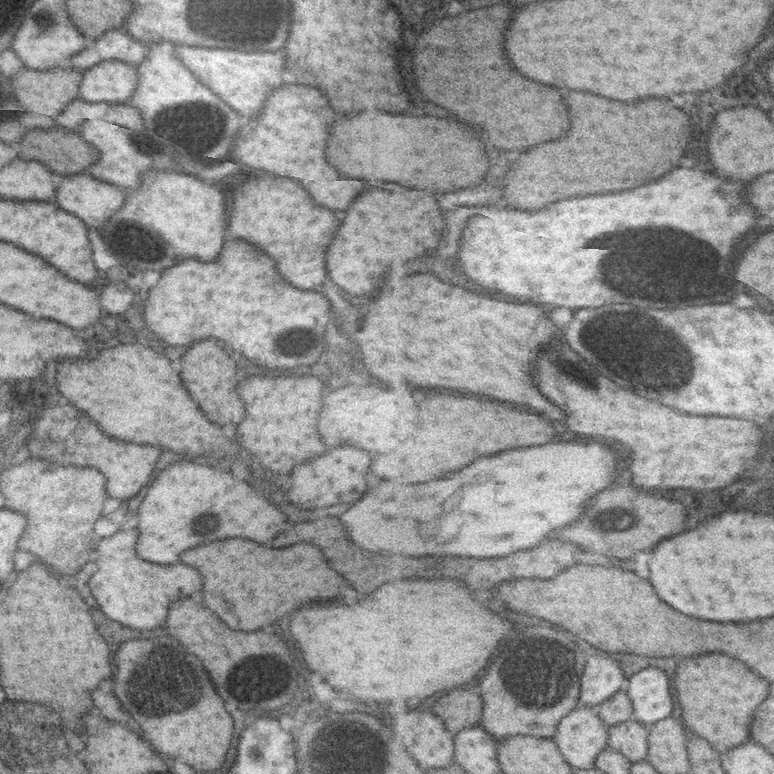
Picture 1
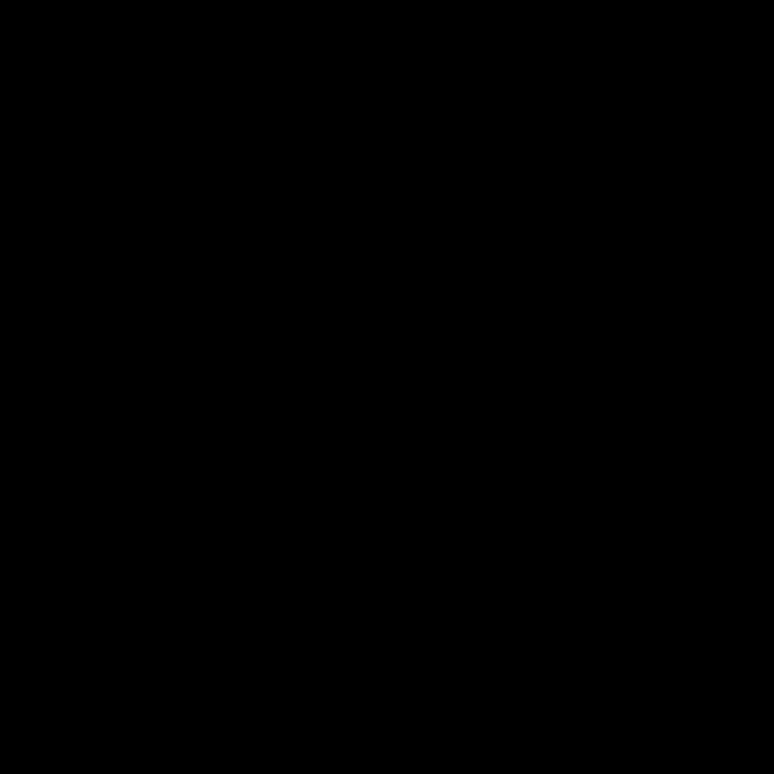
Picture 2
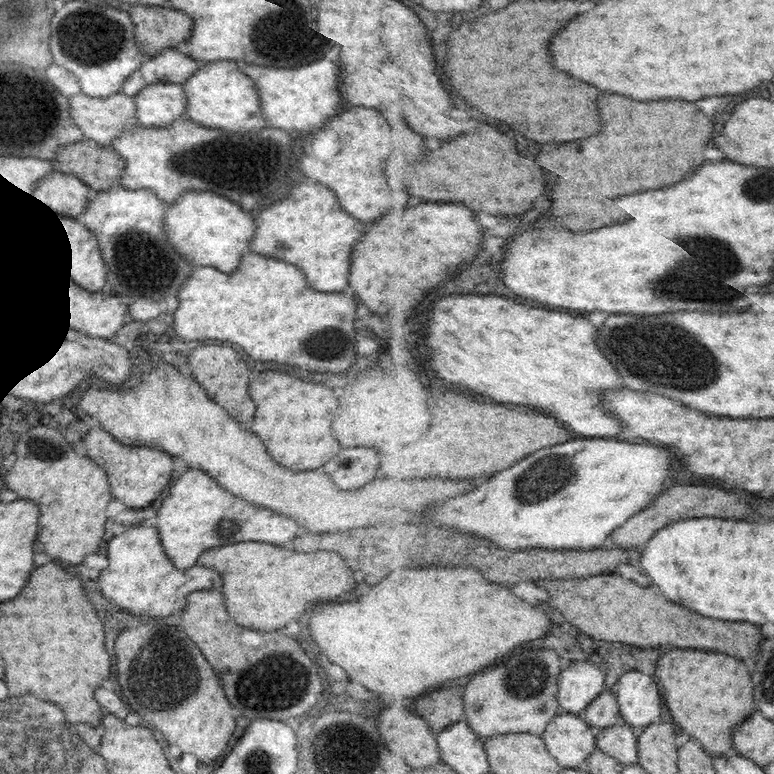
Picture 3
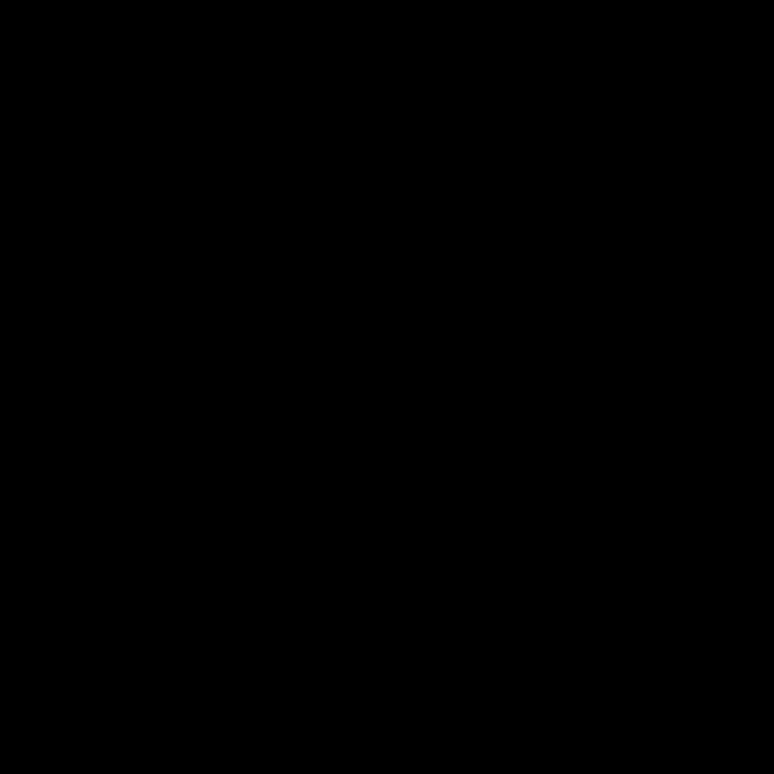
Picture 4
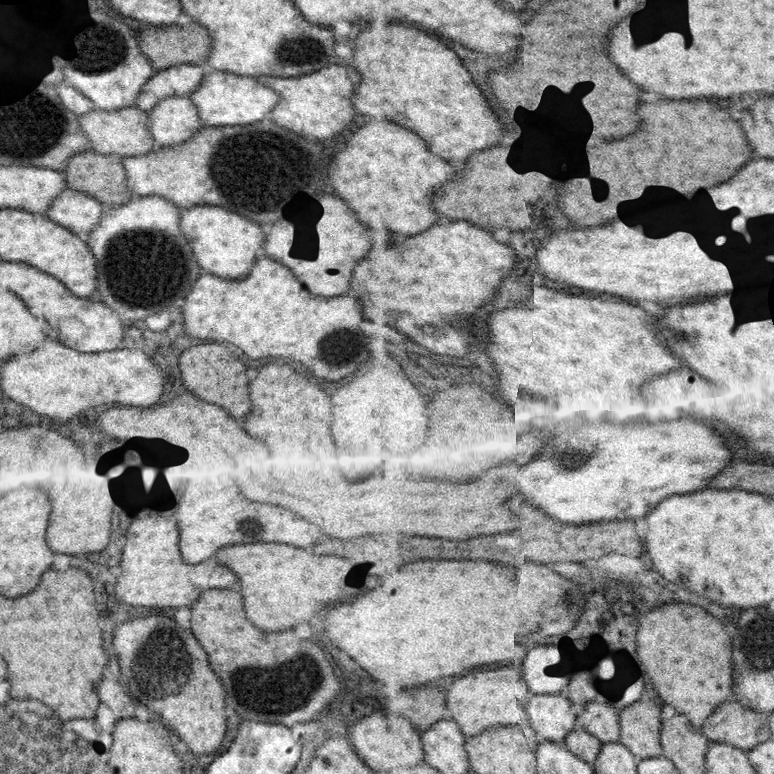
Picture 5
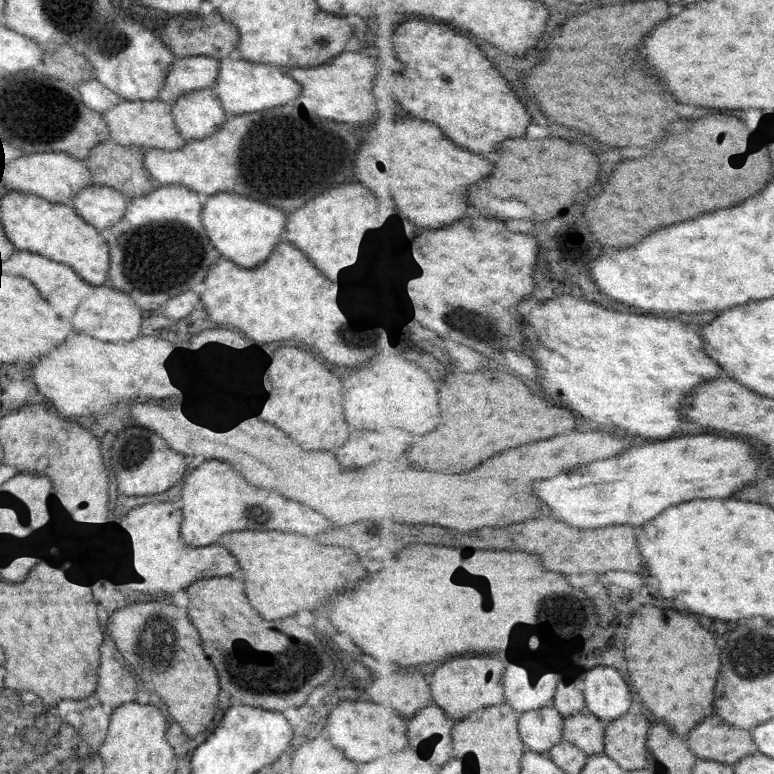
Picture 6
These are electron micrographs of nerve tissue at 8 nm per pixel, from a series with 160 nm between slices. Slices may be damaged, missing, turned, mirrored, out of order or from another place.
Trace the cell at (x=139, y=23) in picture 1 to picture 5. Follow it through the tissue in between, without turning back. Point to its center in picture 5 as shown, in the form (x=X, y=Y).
(x=255, y=31)

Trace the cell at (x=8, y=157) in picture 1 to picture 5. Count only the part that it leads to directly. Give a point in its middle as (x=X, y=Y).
(x=31, y=189)

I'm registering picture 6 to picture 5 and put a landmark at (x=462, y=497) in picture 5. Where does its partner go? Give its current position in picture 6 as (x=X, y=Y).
(x=455, y=486)

